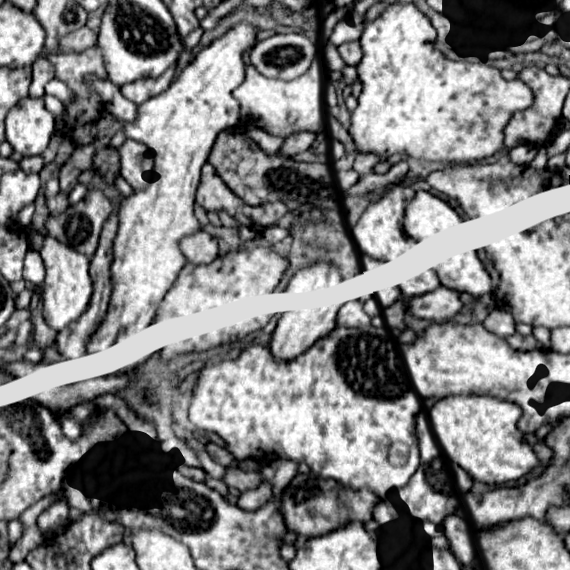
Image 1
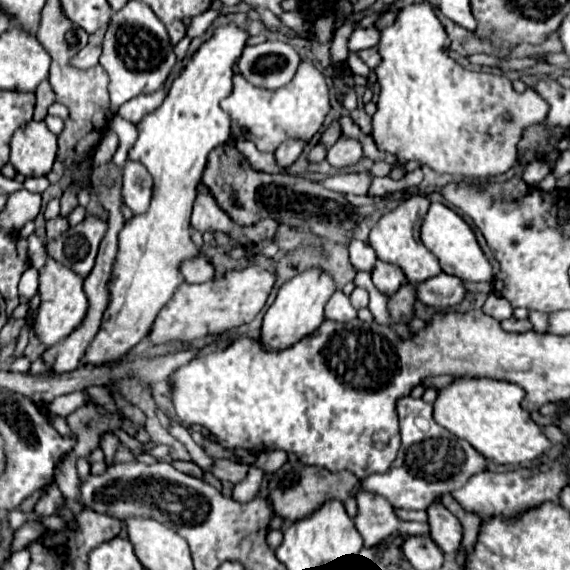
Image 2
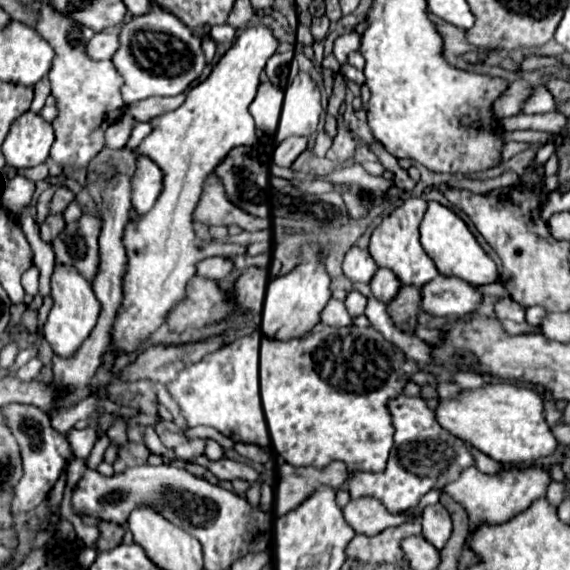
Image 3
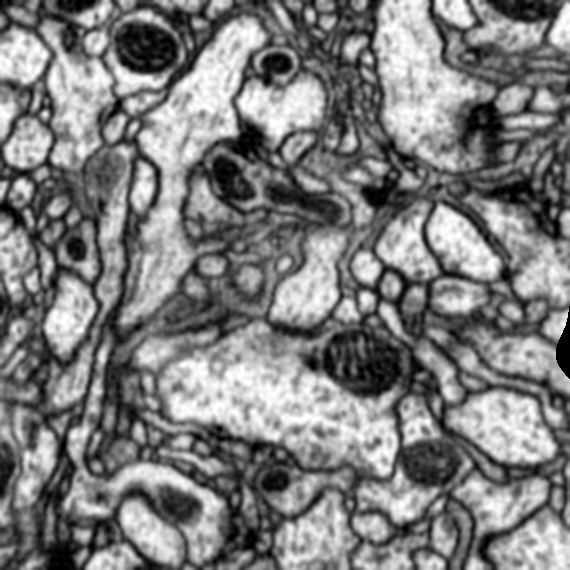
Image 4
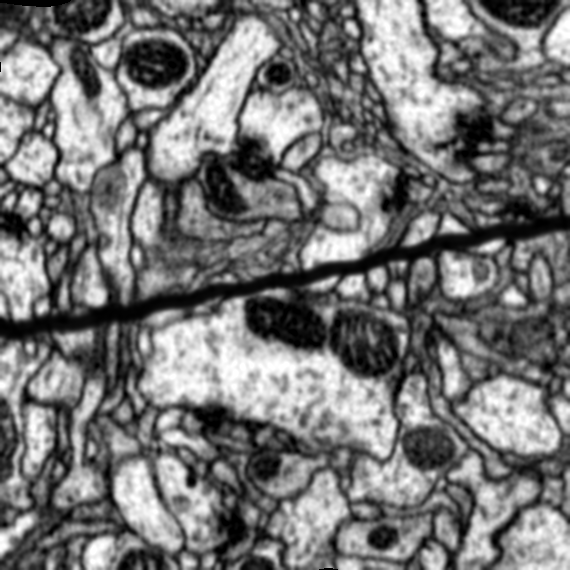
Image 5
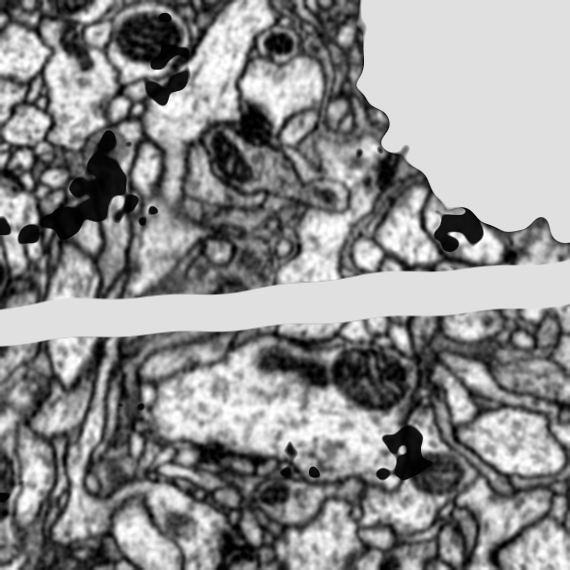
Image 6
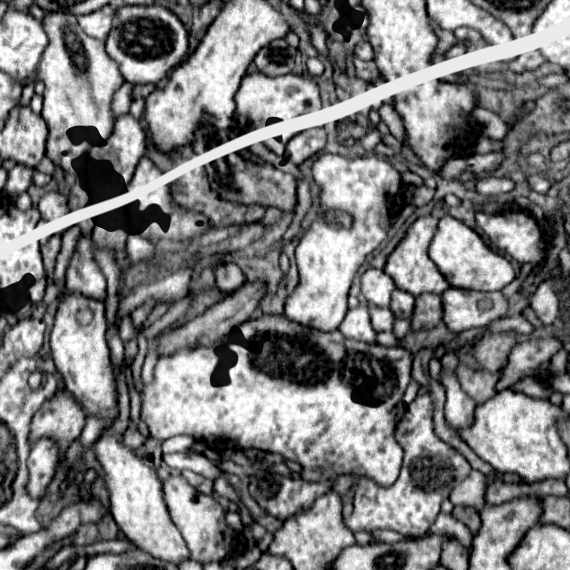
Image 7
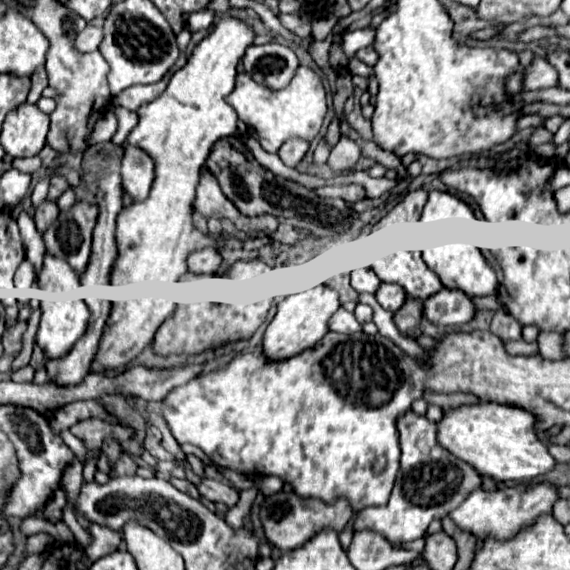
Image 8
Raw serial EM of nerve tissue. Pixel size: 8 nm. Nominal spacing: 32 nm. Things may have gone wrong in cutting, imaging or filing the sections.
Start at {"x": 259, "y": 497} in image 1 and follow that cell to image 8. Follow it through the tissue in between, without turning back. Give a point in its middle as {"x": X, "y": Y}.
{"x": 235, "y": 517}

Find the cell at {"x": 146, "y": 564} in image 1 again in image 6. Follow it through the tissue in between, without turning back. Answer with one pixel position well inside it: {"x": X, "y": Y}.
{"x": 138, "y": 539}

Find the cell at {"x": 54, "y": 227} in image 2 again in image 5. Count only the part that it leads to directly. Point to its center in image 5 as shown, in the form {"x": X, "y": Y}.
{"x": 56, "y": 266}

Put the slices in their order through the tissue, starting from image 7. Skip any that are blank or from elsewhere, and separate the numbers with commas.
7, 5, 6, 4, 3, 8, 2, 1

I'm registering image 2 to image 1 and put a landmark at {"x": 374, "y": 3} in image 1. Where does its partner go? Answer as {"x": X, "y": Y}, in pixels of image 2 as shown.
{"x": 393, "y": 8}

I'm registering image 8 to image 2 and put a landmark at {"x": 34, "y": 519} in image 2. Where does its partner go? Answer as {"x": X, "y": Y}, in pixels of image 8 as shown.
{"x": 41, "y": 528}

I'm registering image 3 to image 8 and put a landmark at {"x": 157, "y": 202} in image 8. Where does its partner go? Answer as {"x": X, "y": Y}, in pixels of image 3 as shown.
{"x": 161, "y": 211}

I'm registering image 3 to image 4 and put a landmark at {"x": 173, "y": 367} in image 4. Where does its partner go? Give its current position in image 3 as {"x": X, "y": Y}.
{"x": 182, "y": 371}

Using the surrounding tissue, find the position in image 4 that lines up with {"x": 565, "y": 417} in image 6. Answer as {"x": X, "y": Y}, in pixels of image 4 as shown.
{"x": 558, "y": 399}

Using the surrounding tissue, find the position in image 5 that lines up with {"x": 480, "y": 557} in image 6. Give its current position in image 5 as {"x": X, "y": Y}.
{"x": 475, "y": 538}

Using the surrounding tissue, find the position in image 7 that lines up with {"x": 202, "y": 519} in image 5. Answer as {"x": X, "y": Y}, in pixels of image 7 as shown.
{"x": 207, "y": 533}

